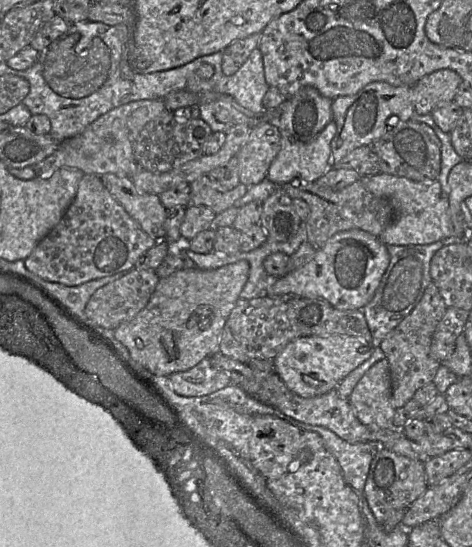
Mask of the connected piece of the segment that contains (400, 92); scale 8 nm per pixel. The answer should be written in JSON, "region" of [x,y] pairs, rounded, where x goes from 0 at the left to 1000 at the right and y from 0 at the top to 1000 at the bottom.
{"region":[[[807,148],[780,154],[750,174],[706,181],[701,201],[712,225],[712,243],[701,258],[703,298],[716,298],[754,271],[784,267],[794,256],[803,254],[820,239],[820,221],[826,214],[828,223],[835,225],[826,234],[835,234],[850,223],[867,221],[879,207],[871,186],[871,159],[837,159]]]}

